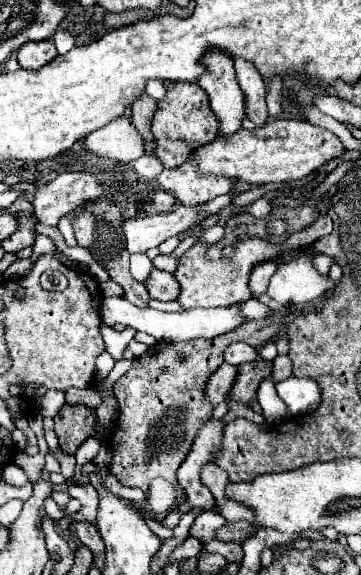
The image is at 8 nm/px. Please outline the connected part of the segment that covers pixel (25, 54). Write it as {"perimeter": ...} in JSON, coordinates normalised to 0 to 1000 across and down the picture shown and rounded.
{"perimeter":[[[78,73],[72,80],[50,83],[50,108],[72,122],[111,122],[139,104],[161,97],[150,73]]]}

